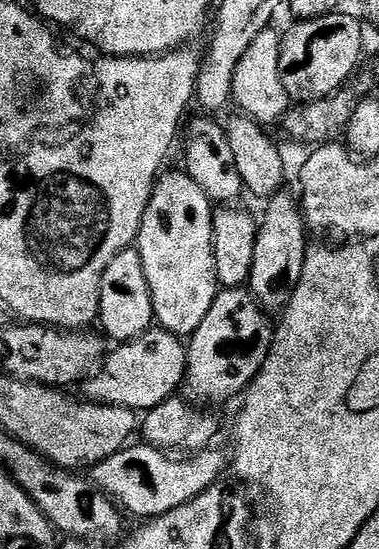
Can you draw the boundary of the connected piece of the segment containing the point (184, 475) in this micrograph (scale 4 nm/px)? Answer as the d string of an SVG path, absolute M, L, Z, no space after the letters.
M126 446L96 464L92 468L91 479L114 503L126 512L129 510L131 514L138 515L141 521L158 519L163 513L171 513L171 509L179 509L179 505L187 505L214 486L220 480L217 478L227 471L227 455L225 459L223 452L214 449L204 449L188 457L174 457L159 447L133 446Z

